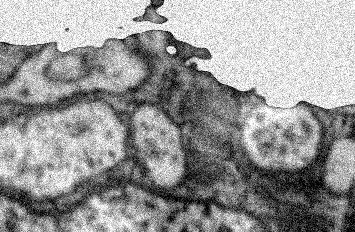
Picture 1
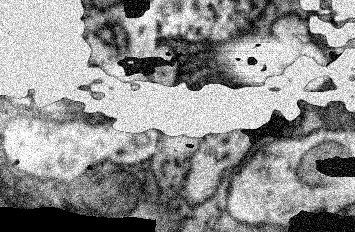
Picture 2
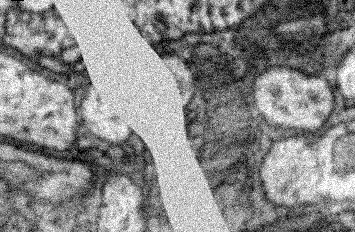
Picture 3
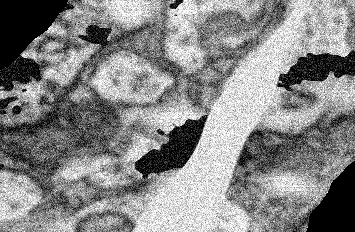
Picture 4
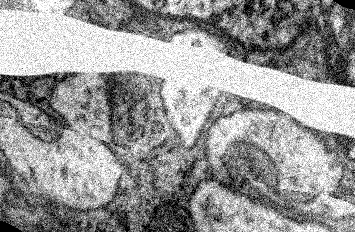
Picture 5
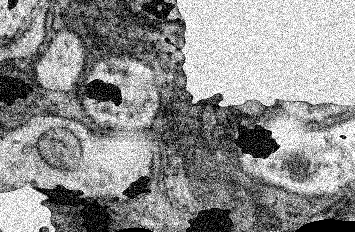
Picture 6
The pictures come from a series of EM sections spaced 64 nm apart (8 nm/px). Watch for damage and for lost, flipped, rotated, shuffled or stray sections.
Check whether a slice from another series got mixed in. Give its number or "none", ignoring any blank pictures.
none

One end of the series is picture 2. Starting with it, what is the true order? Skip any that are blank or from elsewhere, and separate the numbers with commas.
2, 5, 4, 6, 1, 3

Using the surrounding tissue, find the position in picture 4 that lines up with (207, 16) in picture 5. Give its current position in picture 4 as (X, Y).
(82, 54)

